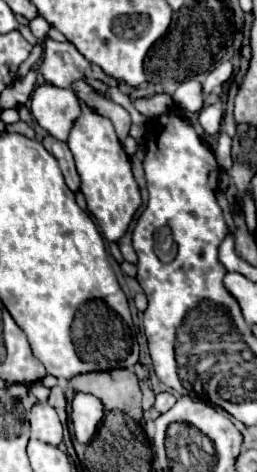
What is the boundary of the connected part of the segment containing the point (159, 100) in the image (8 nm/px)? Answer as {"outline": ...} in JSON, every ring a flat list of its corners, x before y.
{"outline":[[156,94,152,98,142,98,142,100,134,100,134,106,140,114,144,114,146,118,156,118,160,114,164,114,168,110,168,104,170,108,174,106,172,98,168,94]]}

